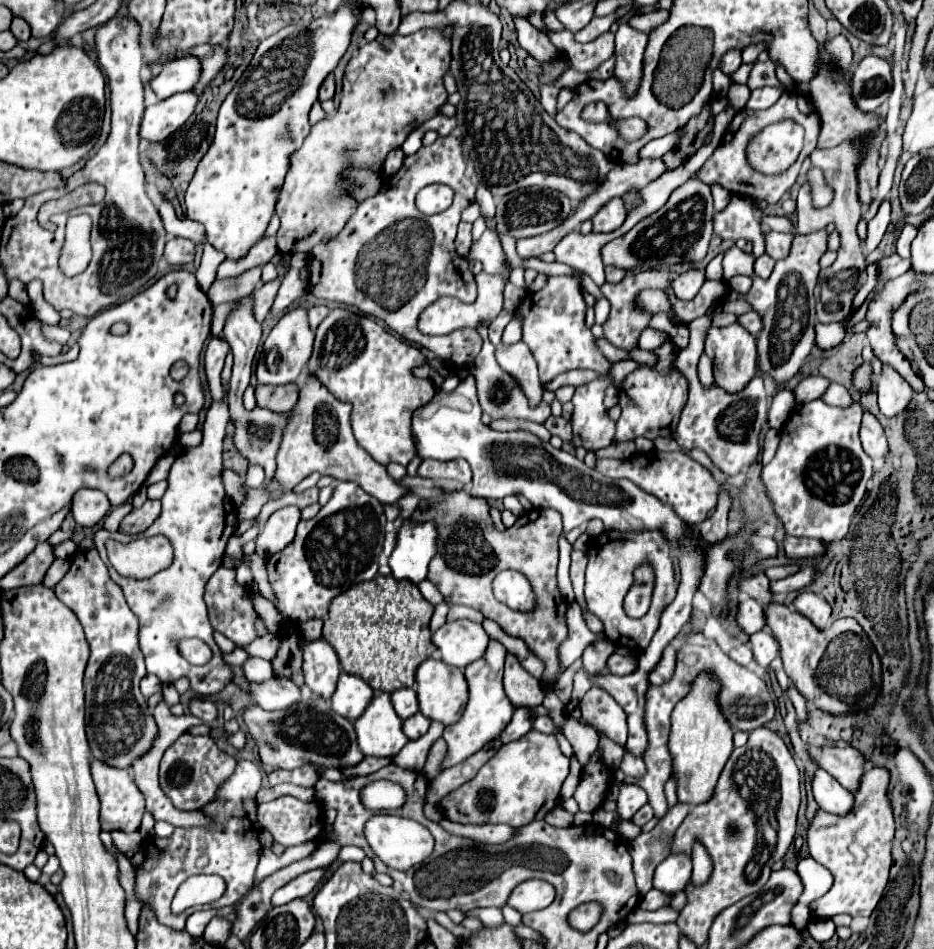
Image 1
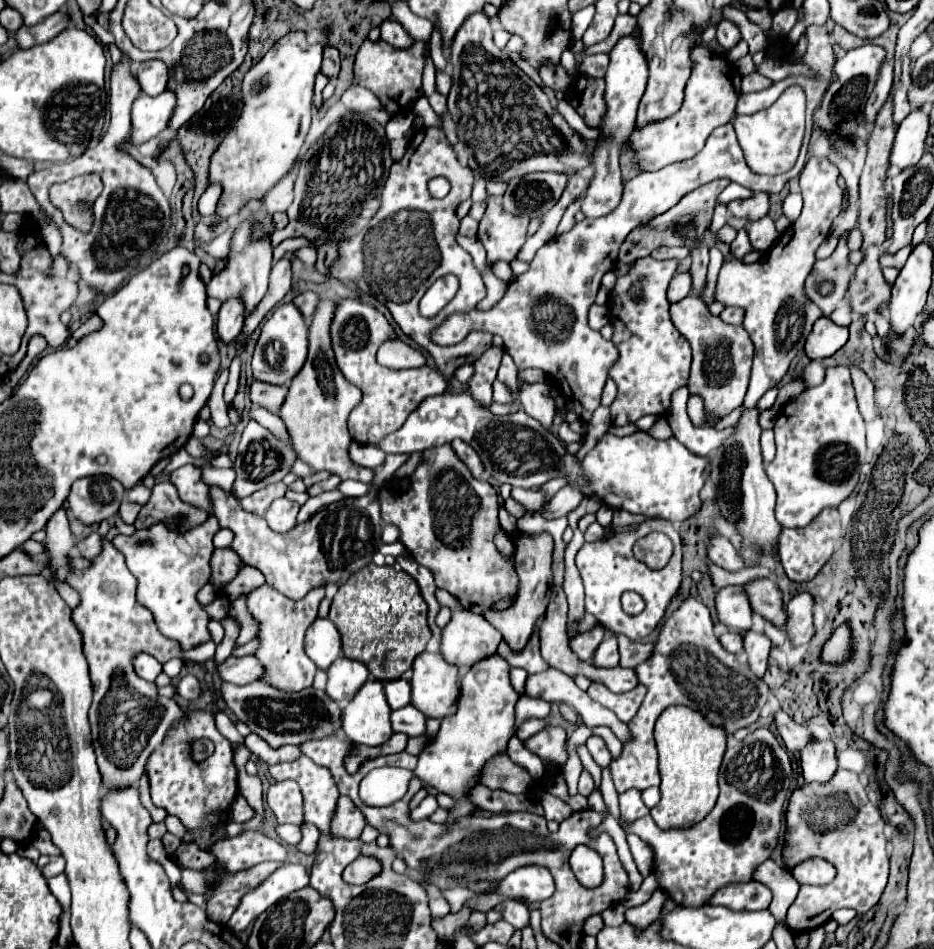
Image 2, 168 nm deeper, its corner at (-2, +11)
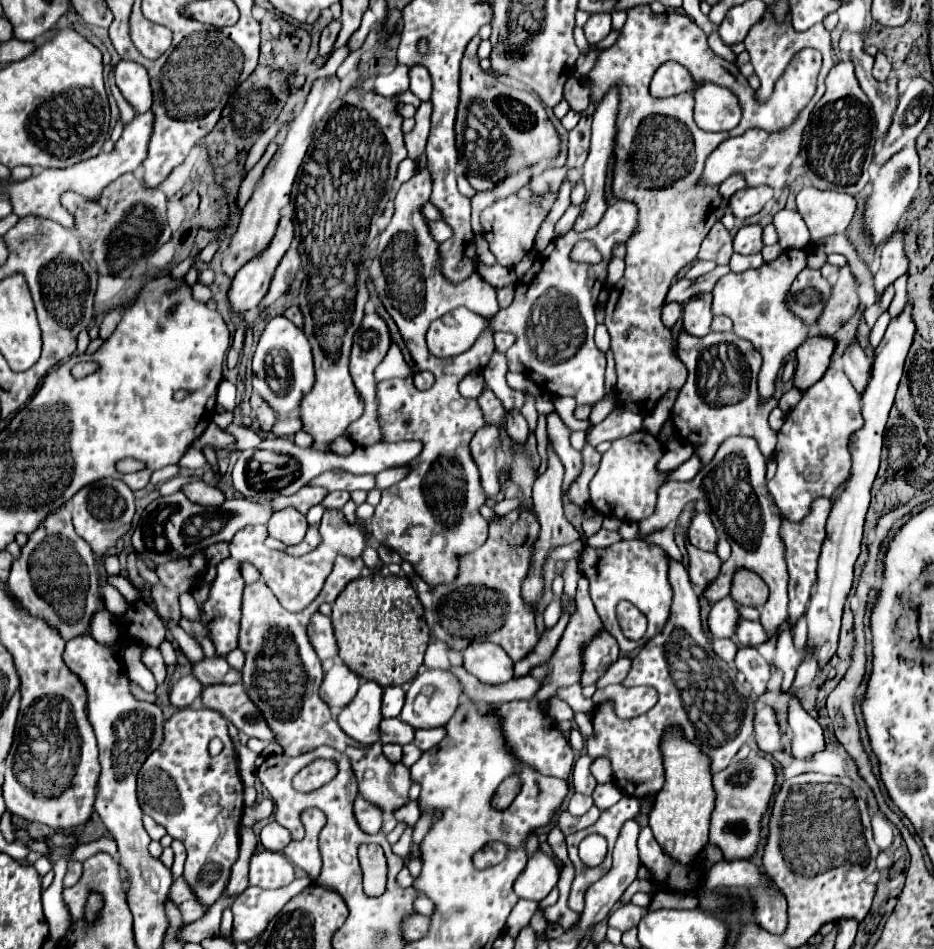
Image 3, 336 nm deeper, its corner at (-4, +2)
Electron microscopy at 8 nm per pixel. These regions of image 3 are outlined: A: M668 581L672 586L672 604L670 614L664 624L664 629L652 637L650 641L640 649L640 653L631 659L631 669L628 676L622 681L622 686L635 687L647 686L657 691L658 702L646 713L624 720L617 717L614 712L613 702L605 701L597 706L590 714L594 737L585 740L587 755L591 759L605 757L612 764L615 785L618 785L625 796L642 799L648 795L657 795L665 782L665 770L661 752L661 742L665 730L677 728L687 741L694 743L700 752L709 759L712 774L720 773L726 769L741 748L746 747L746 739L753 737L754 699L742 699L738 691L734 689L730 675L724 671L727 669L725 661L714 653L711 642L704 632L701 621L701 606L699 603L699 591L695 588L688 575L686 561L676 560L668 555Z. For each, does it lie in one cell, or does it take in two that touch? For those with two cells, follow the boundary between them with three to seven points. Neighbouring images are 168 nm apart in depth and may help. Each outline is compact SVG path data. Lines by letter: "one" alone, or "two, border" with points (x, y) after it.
A: one

